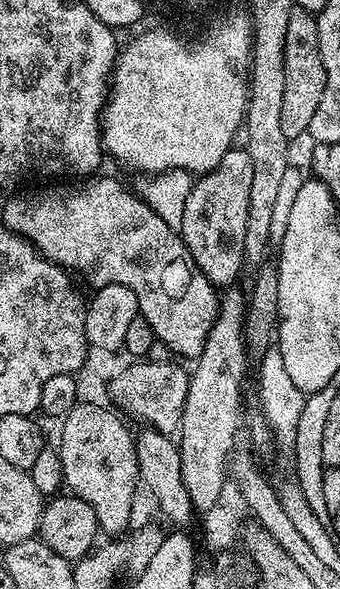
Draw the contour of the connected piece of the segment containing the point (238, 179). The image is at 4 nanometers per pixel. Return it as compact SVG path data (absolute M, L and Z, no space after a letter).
M243 148L227 151L215 169L194 181L187 196L179 233L203 276L218 288L232 287L241 274L241 261L246 261L245 237L250 204L251 156Z

